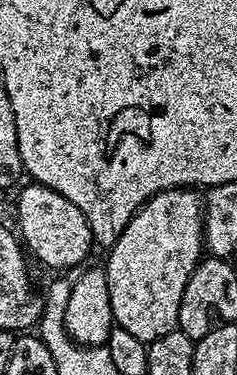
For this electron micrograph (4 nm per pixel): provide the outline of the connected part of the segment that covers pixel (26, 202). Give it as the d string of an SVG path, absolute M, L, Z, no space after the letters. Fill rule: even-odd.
M37 183L26 184L17 190L19 193L16 229L20 234L21 244L29 252L30 249L34 252L34 257L40 264L47 265L50 269L58 269L54 271L70 271L66 269L80 264L89 255L90 249L95 248L92 231L88 227L88 219L84 211L80 211L76 203L68 203L64 195L48 187Z

